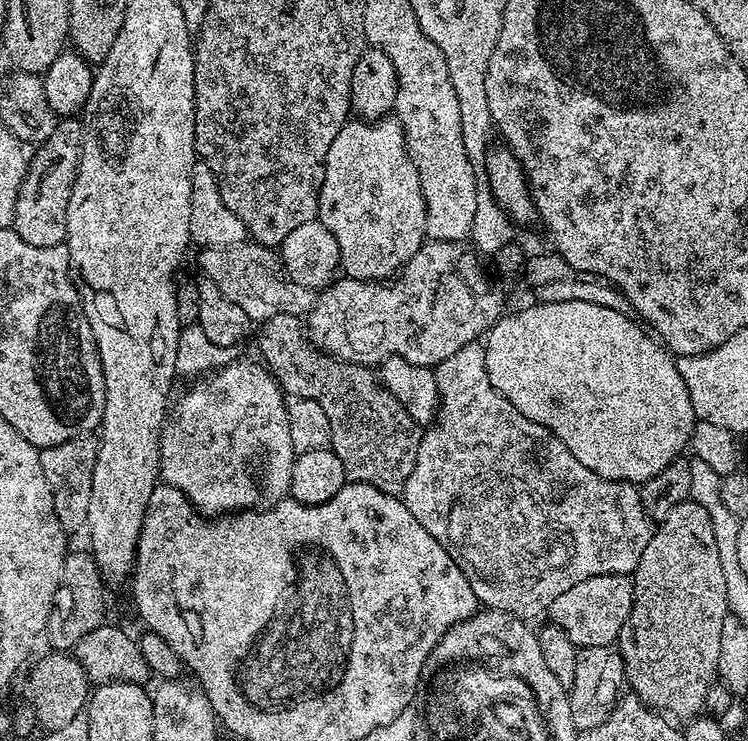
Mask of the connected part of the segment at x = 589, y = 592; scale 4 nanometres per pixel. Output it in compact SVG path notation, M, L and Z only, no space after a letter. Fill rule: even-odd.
M595 576L570 586L566 594L554 598L547 610L551 623L561 628L577 649L596 646L613 647L619 641L620 631L632 609L632 581L628 576Z

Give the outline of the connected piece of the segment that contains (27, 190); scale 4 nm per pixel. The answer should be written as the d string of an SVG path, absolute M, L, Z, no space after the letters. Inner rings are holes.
M60 118L57 119L54 134L50 134L50 138L33 151L28 173L18 190L18 202L11 222L22 242L30 242L30 246L58 246L67 241L67 210L80 165L83 137L84 126L79 119Z

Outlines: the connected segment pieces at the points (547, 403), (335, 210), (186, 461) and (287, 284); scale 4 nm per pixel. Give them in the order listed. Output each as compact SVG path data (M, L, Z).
M578 301L550 302L549 304L532 302L530 304L529 308L524 308L521 312L514 313L513 316L511 314L501 316L486 333L488 344L485 343L483 349L486 370L492 385L526 418L538 422L543 428L554 433L564 443L566 450L570 450L570 454L574 454L574 458L578 458L578 462L582 462L582 466L586 466L586 470L594 470L594 474L607 480L624 480L627 484L640 486L662 470L666 470L675 460L681 459L683 452L680 451L683 448L685 451L689 447L692 427L696 425L697 419L694 406L690 402L690 394L686 390L686 382L682 382L682 374L678 370L673 353L661 347L631 315L618 309L608 309L606 306Z
M359 118L344 124L338 138L330 142L330 154L324 163L324 181L320 187L318 219L340 247L340 267L345 277L365 282L384 282L395 277L425 242L426 206L418 170L404 146L404 131L400 121L385 118L365 122Z
M233 362L225 364L222 368L217 368L215 372L197 379L196 384L180 401L175 401L170 412L170 419L165 423L164 430L160 434L160 474L159 479L165 484L174 486L182 490L184 497L192 503L203 515L209 518L223 516L225 514L236 514L241 510L256 510L261 506L271 506L277 500L283 500L289 495L288 487L292 477L292 467L297 455L290 446L290 422L288 421L288 404L286 403L286 393L275 376L263 363L239 364Z
M245 242L239 246L201 247L199 252L202 275L217 284L230 302L238 302L254 322L274 318L279 312L303 313L305 289L286 278L277 253L271 247Z

